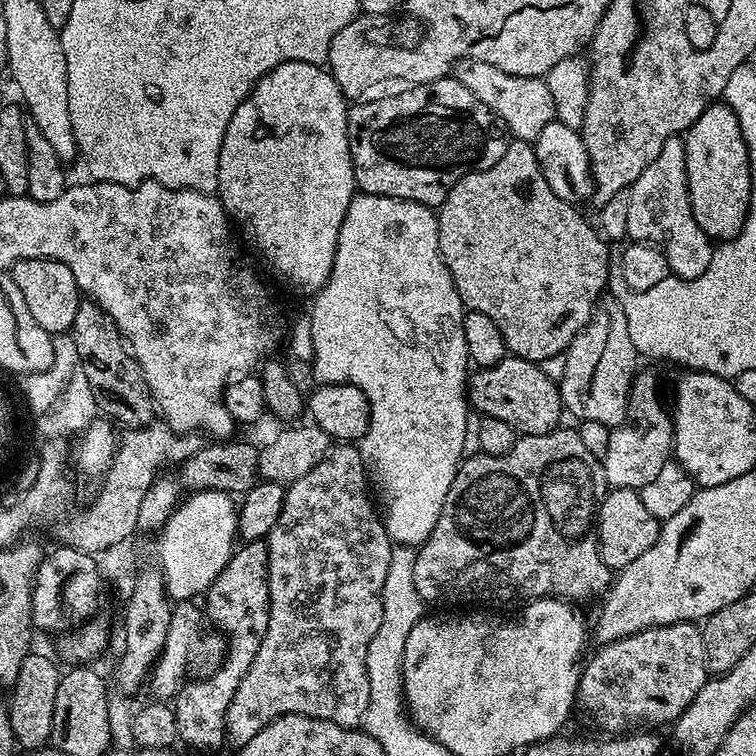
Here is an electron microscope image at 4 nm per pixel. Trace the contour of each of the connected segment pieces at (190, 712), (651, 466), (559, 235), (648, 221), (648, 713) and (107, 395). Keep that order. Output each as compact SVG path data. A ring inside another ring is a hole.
M264 540L241 543L232 553L228 565L214 578L206 593L206 616L226 637L226 651L220 667L203 678L192 678L174 697L178 740L196 752L216 752L225 747L224 723L226 710L238 690L238 682L246 678L258 646L268 625L268 545Z
M637 371L628 391L626 418L610 431L610 446L602 457L604 477L609 489L646 487L658 475L658 470L669 463L672 450L672 413L664 405L660 380L652 372Z
M513 139L508 145L506 154L502 154L502 158L498 158L498 162L494 162L494 166L490 166L486 170L471 172L461 178L438 209L436 217L438 246L465 309L478 314L486 314L486 318L491 318L494 321L494 326L498 326L498 330L502 330L502 338L506 342L509 353L523 360L549 362L567 352L570 342L574 342L574 338L588 325L593 310L605 295L604 287L608 284L607 246L609 247L609 245L606 243L605 237L594 227L593 221L591 224L576 208L579 207L573 201L558 198L558 194L554 194L554 190L550 190L550 182L546 182L546 174L542 174L542 166L538 166L535 147L527 140Z
M671 136L662 146L658 158L638 174L638 178L627 189L630 198L630 211L626 221L627 239L637 244L652 244L666 258L669 273L680 276L683 280L698 278L698 274L706 274L706 266L710 266L713 241L694 222L694 214L688 197L688 179L686 178L686 150L680 136Z
M691 621L645 628L638 634L599 645L595 650L592 661L583 665L580 674L578 704L592 715L594 723L609 728L612 734L623 733L633 726L671 725L686 710L686 706L694 702L698 690L702 690L704 683L710 679L703 631Z
M81 299L78 314L74 314L71 336L87 381L96 394L99 415L124 430L144 428L153 423L158 412L156 402L146 386L146 378L138 362L128 351L128 345L125 344L110 314L106 314L106 310L99 308L92 300Z

